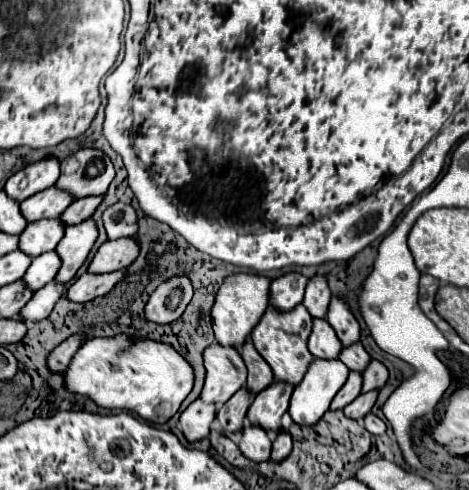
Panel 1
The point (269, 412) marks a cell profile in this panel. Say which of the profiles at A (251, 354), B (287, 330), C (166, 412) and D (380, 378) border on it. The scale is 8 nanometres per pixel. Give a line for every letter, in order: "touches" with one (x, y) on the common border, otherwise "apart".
A: touches (262, 390)
B: touches (284, 382)
C: apart
D: apart

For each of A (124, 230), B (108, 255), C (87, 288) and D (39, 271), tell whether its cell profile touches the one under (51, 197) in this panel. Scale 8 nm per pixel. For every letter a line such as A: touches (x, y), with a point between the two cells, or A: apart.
A: apart
B: apart
C: apart
D: apart

